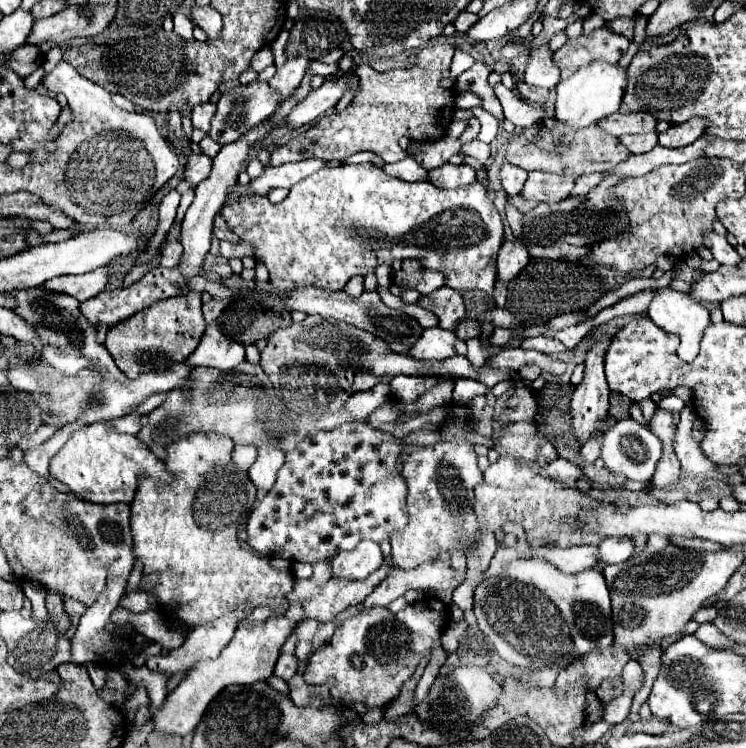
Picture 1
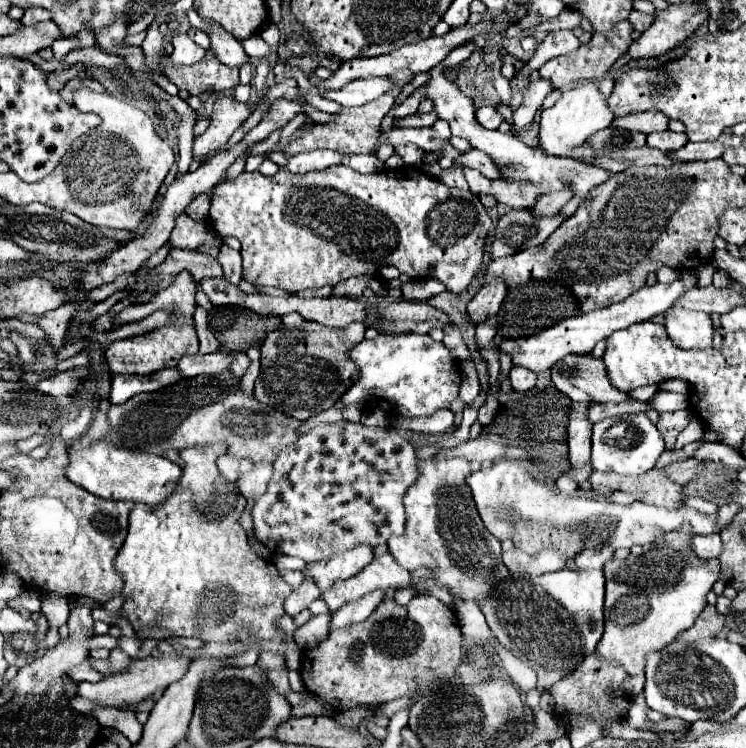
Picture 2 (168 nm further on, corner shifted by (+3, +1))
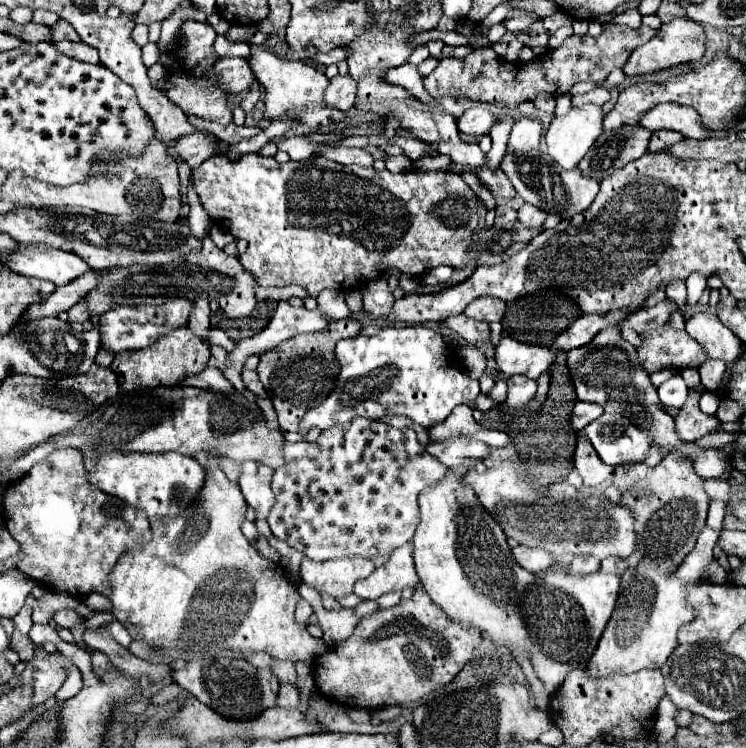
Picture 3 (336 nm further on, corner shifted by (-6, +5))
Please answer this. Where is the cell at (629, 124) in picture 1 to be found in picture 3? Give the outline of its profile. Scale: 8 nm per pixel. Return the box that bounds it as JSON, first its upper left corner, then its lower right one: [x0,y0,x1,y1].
[641,103,709,139]

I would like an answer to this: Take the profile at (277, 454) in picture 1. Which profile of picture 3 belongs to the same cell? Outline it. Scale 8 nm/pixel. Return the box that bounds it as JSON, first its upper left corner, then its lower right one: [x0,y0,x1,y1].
[239,475,275,519]

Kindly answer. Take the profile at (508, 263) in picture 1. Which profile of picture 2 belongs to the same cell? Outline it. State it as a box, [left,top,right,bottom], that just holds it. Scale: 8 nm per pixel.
[468,283,506,325]

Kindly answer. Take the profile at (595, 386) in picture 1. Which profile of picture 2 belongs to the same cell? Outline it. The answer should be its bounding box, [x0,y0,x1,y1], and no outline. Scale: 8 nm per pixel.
[568,403,592,469]

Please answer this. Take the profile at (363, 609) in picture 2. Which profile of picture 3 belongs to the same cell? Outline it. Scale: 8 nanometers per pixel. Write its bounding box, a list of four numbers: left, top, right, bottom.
[305,595,359,645]

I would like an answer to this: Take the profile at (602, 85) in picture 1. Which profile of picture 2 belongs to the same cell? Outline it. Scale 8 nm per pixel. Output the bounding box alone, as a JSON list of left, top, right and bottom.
[540,83,614,157]

